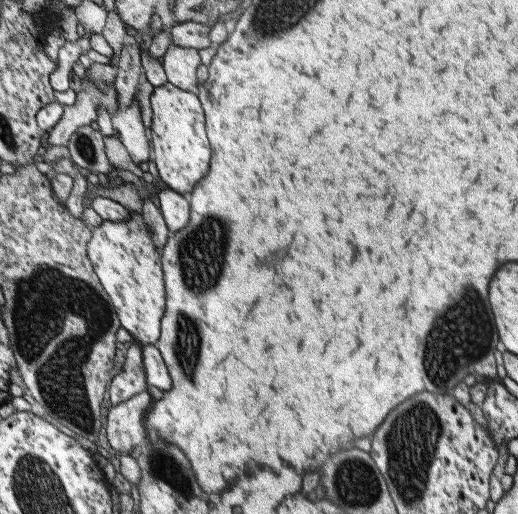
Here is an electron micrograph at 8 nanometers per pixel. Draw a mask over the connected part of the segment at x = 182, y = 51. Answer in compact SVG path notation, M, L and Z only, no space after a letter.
M172 44L163 55L163 68L168 81L184 91L195 91L197 84L196 69L201 64L199 49L180 47Z

